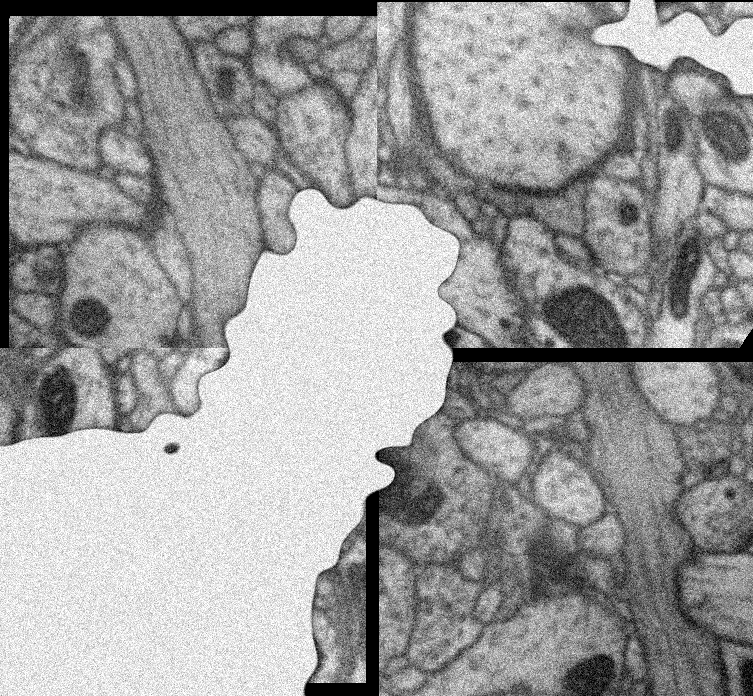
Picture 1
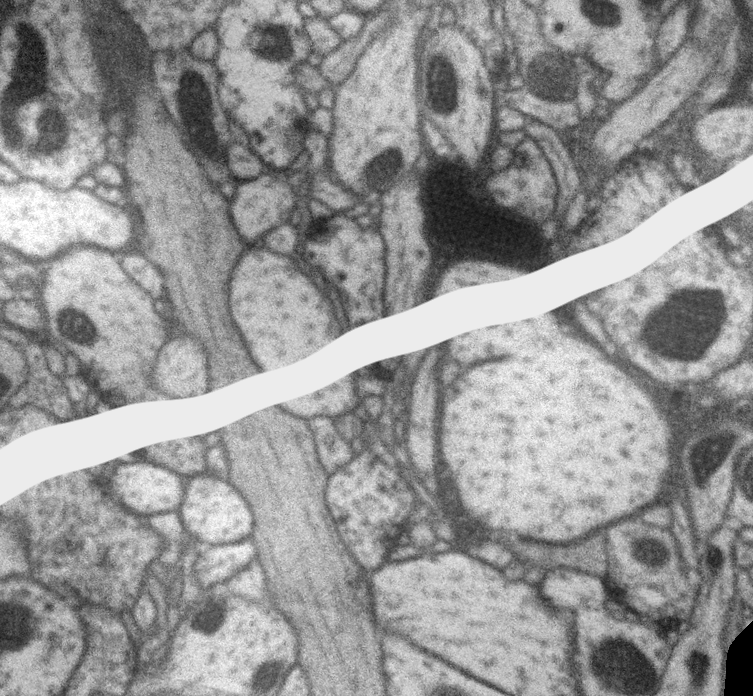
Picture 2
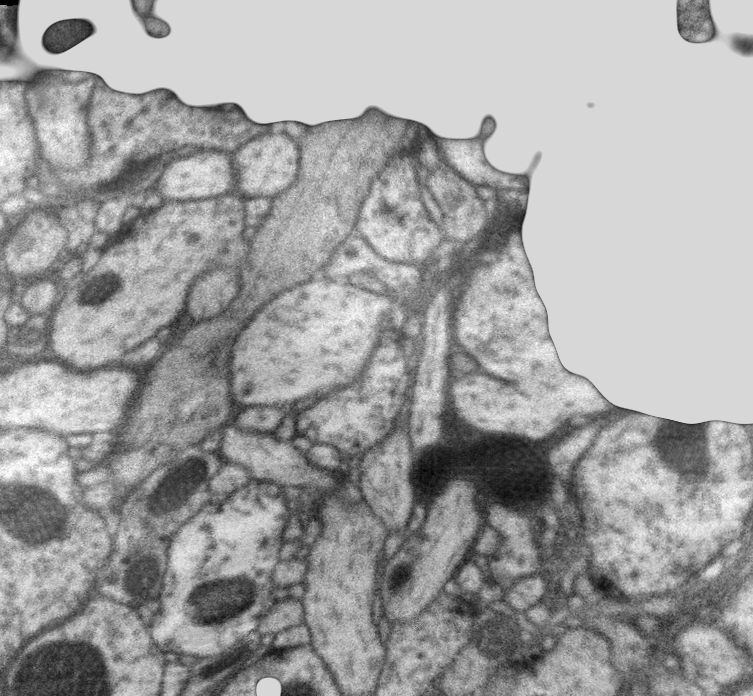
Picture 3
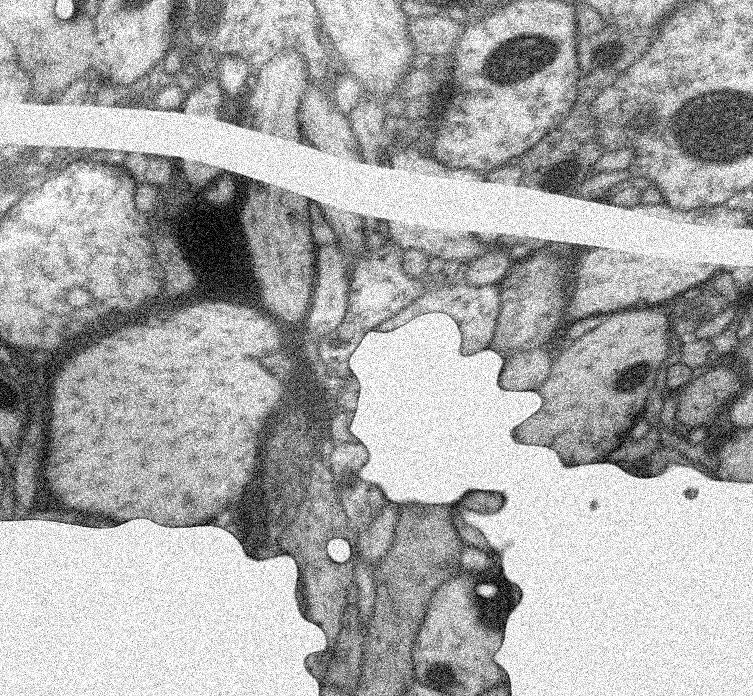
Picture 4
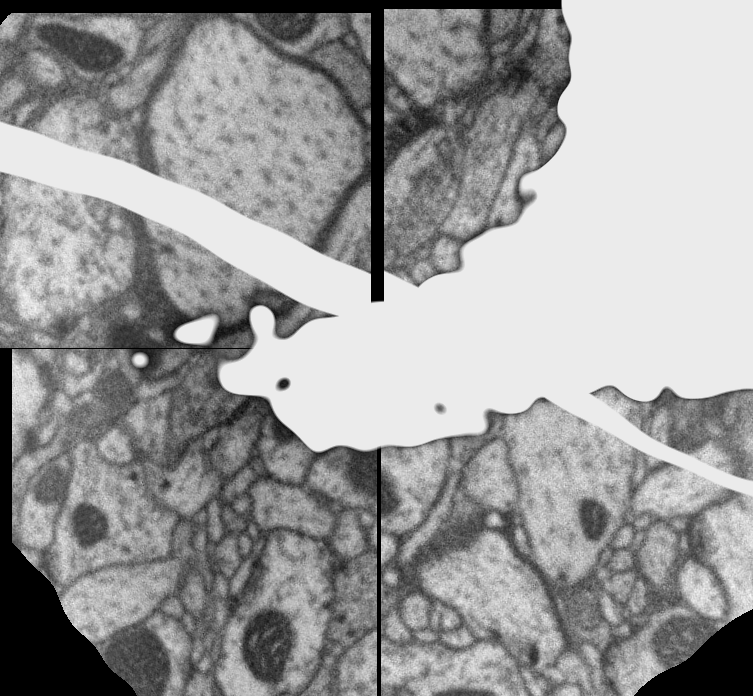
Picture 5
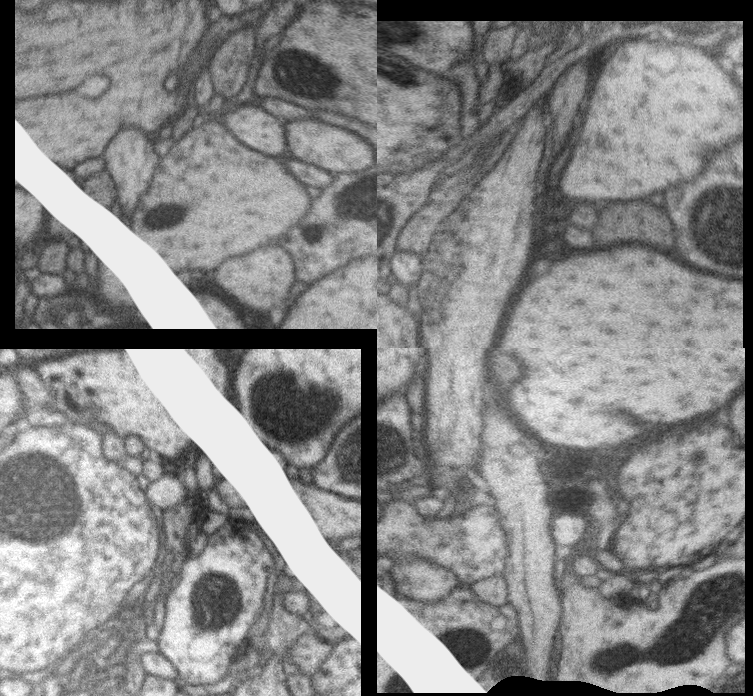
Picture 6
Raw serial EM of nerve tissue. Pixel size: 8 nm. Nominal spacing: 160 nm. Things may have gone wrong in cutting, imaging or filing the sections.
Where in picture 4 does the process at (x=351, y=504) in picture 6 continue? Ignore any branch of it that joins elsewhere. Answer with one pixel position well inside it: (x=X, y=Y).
(x=450, y=239)

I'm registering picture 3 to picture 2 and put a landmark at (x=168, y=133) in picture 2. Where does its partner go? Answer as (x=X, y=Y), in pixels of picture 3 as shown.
(x=123, y=506)

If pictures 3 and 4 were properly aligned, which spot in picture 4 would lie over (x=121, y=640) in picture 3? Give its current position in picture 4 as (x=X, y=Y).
(x=620, y=3)

